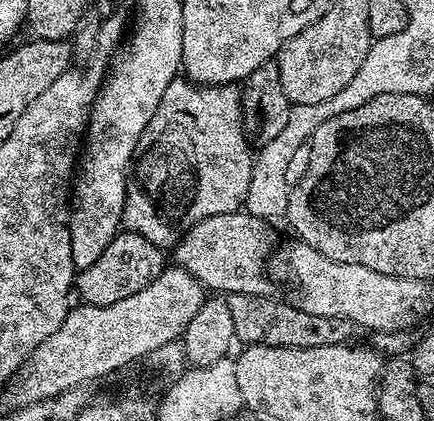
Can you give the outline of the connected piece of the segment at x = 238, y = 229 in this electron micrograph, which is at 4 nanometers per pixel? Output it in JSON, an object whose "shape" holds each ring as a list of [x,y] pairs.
{"shape":[[[246,211],[213,215],[203,219],[193,226],[184,237],[173,246],[175,253],[174,264],[178,268],[189,271],[195,279],[200,281],[204,290],[214,291],[219,295],[232,293],[266,294],[267,289],[267,256],[271,253],[271,229],[262,217],[252,217]]]}

